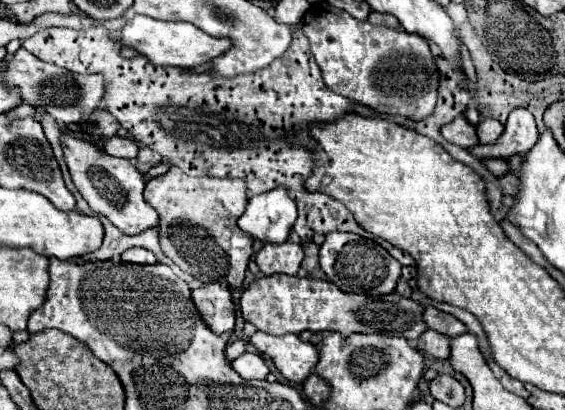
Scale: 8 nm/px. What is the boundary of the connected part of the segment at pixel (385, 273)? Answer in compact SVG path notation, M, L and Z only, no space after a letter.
M329 232L319 250L319 264L327 278L343 288L343 292L363 292L363 294L389 294L401 276L401 264L377 242L361 238L357 234Z

